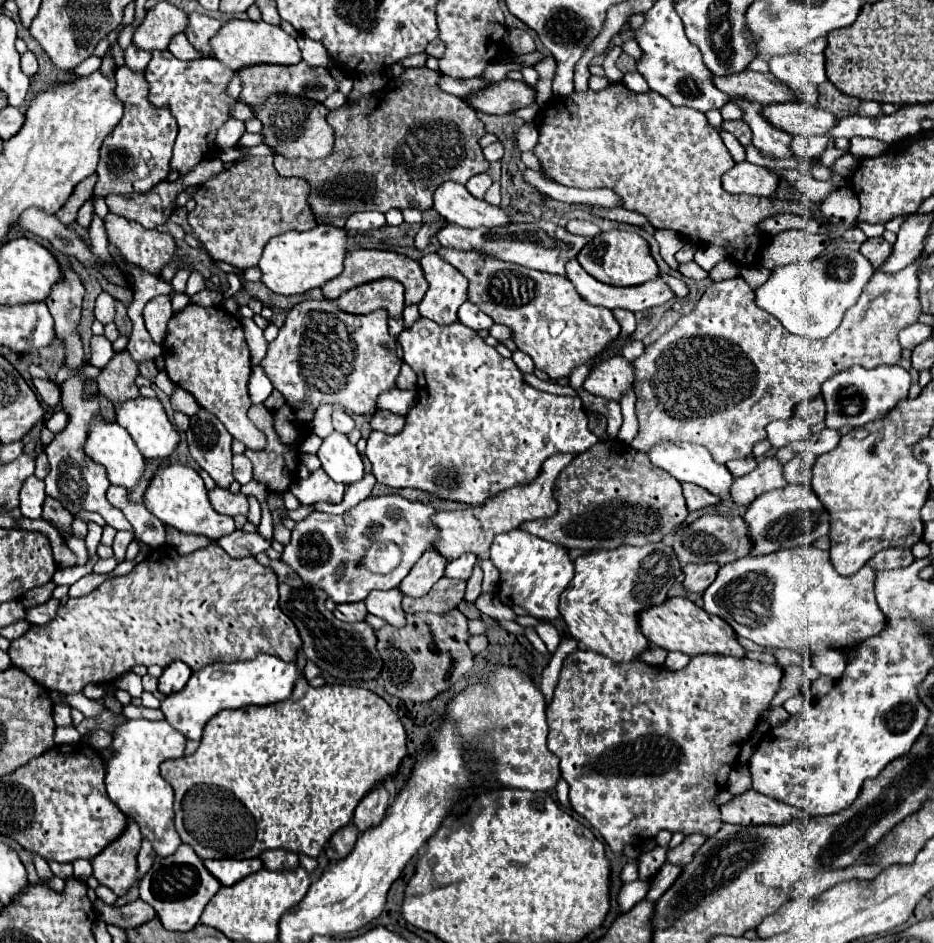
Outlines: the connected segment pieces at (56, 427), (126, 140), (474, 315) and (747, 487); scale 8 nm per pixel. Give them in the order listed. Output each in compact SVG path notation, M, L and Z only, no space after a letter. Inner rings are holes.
M57 411L57 413L51 415L51 419L45 421L47 429L53 431L53 433L59 433L59 431L65 427L65 423L67 423L67 415L65 415L65 411Z
M123 65L117 69L115 77L115 93L117 99L125 105L125 113L101 147L101 161L97 167L99 181L95 185L95 195L103 197L109 193L147 193L159 181L165 181L169 173L173 141L177 137L177 123L173 121L169 109L153 107L147 101L147 81L143 73L133 73Z
M465 301L461 307L459 307L459 321L475 331L481 331L481 329L489 329L493 325L493 319L485 313L481 313L481 309L477 309L477 305L473 305L471 301Z
M767 457L761 459L751 473L733 481L731 499L737 505L749 505L757 495L787 485L789 483L783 477L783 463L779 463L777 457Z

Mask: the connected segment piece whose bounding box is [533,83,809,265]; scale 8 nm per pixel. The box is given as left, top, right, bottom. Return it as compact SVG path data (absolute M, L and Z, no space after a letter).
M623 83L609 85L607 89L593 93L571 93L567 97L553 97L539 121L539 143L533 149L539 157L545 173L557 183L595 189L609 187L621 199L623 207L643 213L649 217L653 227L675 229L691 243L699 245L731 245L731 257L741 265L757 263L759 251L763 247L763 237L757 235L757 223L775 213L799 213L809 217L805 207L795 201L779 201L771 197L752 195L731 195L721 187L721 175L727 173L735 161L721 141L717 129L713 129L705 115L689 107L669 105L659 93L633 93Z

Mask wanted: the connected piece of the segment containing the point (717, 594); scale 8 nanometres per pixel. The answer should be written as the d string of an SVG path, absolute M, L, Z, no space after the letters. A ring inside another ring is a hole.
M811 545L781 549L769 555L747 555L719 569L717 579L703 593L703 609L711 615L721 617L733 627L737 635L747 637L755 641L757 645L785 647L785 649L797 651L799 655L805 655L805 653L811 655L821 649L843 649L883 631L885 615L881 613L875 599L877 571L899 569L899 567L905 567L907 561L909 565L913 563L911 549L883 549L881 553L873 557L873 561L865 563L861 571L857 571L855 575L843 577L833 569L829 561L829 553L815 549Z

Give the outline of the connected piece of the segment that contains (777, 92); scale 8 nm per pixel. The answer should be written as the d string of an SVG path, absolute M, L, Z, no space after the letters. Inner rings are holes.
M745 69L725 77L713 75L713 83L717 83L717 89L727 93L731 99L747 99L763 105L795 101L793 91L779 83L771 73L755 73Z

